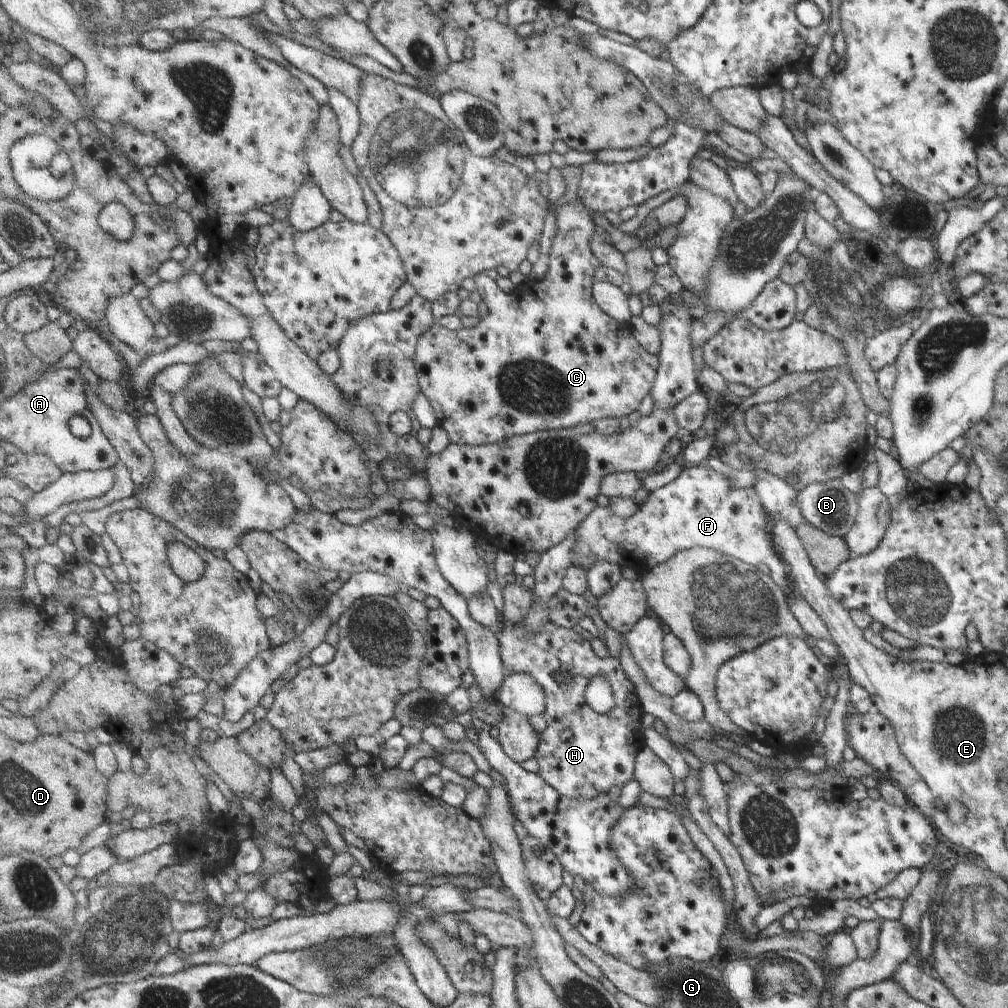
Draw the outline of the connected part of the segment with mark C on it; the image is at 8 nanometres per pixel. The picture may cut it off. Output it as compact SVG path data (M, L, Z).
M575 201L573 204L571 202L565 202L562 207L559 207L554 210L555 212L555 226L557 229L557 234L555 238L552 241L551 247L550 247L550 263L548 267L548 271L546 272L546 275L540 280L535 281L532 279L529 279L526 283L524 283L519 288L514 288L511 293L505 294L505 290L501 290L501 286L497 286L497 282L493 281L493 278L489 278L487 274L479 273L477 277L474 278L475 283L475 291L479 293L481 298L487 303L488 305L488 315L484 318L481 318L478 322L478 325L475 327L472 327L470 329L462 329L461 331L451 331L447 328L444 328L443 326L440 326L439 324L435 324L425 335L420 339L420 342L417 344L416 347L416 366L419 368L419 374L418 374L418 382L420 383L420 388L422 389L422 394L426 397L426 400L431 404L431 407L435 410L437 419L439 420L440 424L443 424L445 428L449 428L449 426L453 426L455 428L455 432L447 432L449 434L449 438L451 438L451 442L453 444L463 444L463 445L469 445L469 446L480 446L480 445L489 445L494 443L499 443L502 441L505 441L507 438L512 438L513 436L518 435L527 435L530 433L535 433L538 431L547 431L547 430L554 430L554 429L567 429L567 428L574 428L575 424L581 424L581 423L590 423L596 422L600 419L623 419L624 417L629 416L629 414L633 414L635 410L639 410L641 408L641 404L643 404L643 400L647 398L647 394L652 393L653 386L655 385L657 376L658 376L658 370L660 368L660 358L658 355L651 355L637 340L635 340L635 336L633 336L633 330L629 323L621 323L618 322L615 318L612 318L609 316L609 314L606 314L596 302L596 299L594 298L594 285L596 284L596 273L603 268L602 263L599 259L597 259L597 256L592 252L592 239L594 238L596 232L596 225L593 223L593 218L591 218L590 213L587 211L587 208L585 208L584 204L580 201Z

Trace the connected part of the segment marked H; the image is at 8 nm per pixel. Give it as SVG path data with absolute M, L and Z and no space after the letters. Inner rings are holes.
M550 621L545 623L542 629L536 633L522 625L504 625L498 640L504 668L511 674L527 674L533 678L533 681L541 686L546 699L543 718L547 726L541 734L537 734L533 730L533 726L529 724L529 720L523 714L517 713L507 706L502 706L503 719L497 724L498 739L509 759L515 763L521 763L530 758L536 758L540 766L537 774L561 795L571 799L578 797L589 799L604 795L609 792L611 786L621 788L629 780L635 779L636 757L646 747L643 724L641 724L644 707L635 684L624 672L619 658L599 658L593 652L586 634L577 634L575 630L559 627ZM597 676L605 678L610 683L616 701L616 706L611 710L611 713L597 713L587 705L586 689L593 678Z

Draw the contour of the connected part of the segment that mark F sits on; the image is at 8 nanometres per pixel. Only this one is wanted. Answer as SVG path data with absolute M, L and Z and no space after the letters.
M683 465L682 473L672 482L649 494L649 498L640 510L627 519L620 518L610 508L598 507L578 528L578 544L573 565L584 567L588 571L599 559L617 562L621 566L645 572L649 568L671 561L684 551L696 547L716 551L718 554L737 561L761 567L768 571L776 586L782 589L786 600L793 590L787 576L787 566L777 557L770 542L769 516L764 512L751 486L745 489L731 489L727 480L715 470L705 465Z

